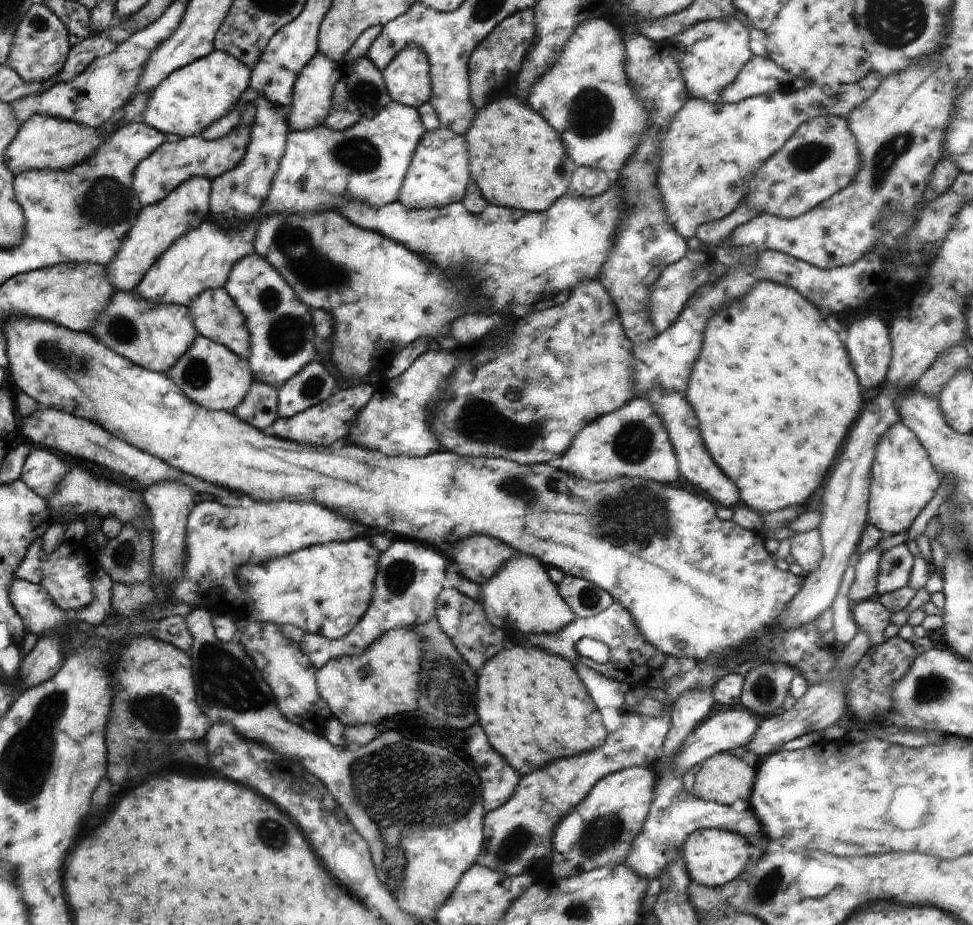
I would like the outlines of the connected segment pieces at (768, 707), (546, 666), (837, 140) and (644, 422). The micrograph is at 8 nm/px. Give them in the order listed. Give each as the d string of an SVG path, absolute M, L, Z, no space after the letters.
M780 661L756 664L744 676L739 706L763 719L779 713L795 673L794 668Z
M509 645L488 659L480 672L479 698L484 700L484 708L480 706L481 725L488 726L488 732L492 736L491 745L522 777L556 759L576 756L600 747L609 735L599 709L577 675L574 664L541 648L531 648L530 651L522 646Z
M820 115L803 122L782 148L763 160L747 184L747 193L742 204L748 205L758 215L766 213L783 219L795 219L847 187L855 179L860 167L857 140L848 128L847 119L836 115Z
M636 396L618 410L599 416L582 427L574 435L569 447L547 463L573 477L578 476L593 483L630 477L669 485L680 478L676 453L668 431L661 416L644 396Z

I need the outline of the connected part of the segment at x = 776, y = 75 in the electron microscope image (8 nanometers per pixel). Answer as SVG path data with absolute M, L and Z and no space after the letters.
M753 56L744 64L734 82L719 94L719 100L716 102L737 103L761 94L787 93L796 88L806 88L808 84L806 79L795 78L770 57Z

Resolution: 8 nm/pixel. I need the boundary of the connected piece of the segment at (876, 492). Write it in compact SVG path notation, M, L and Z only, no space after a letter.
M902 423L893 424L877 444L871 466L867 522L886 536L906 532L934 496L940 483L934 465L916 435Z

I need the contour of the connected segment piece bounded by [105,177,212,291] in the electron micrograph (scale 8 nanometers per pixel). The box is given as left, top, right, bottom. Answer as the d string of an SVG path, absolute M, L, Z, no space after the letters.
M206 177L188 179L159 203L142 206L138 219L128 231L127 239L116 258L107 264L108 280L118 291L134 291L156 262L181 236L198 228L204 220L211 218L211 183Z

